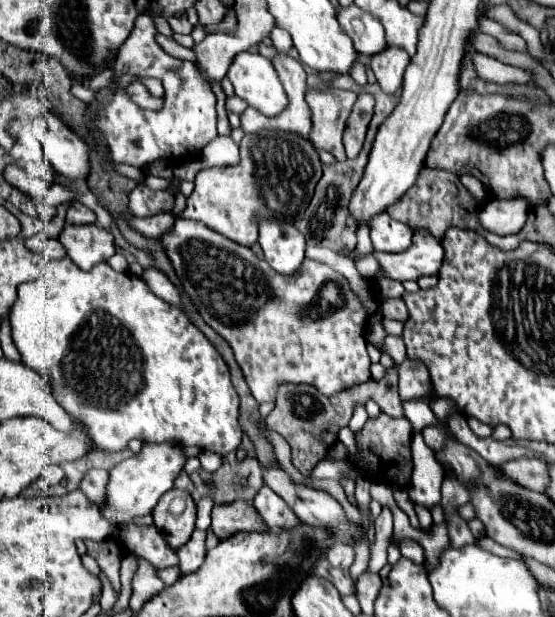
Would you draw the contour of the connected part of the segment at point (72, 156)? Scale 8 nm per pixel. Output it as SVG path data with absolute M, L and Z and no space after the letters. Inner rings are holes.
M42 115L46 133L42 133L42 147L55 172L71 180L84 180L88 175L86 145L74 135L56 115Z

